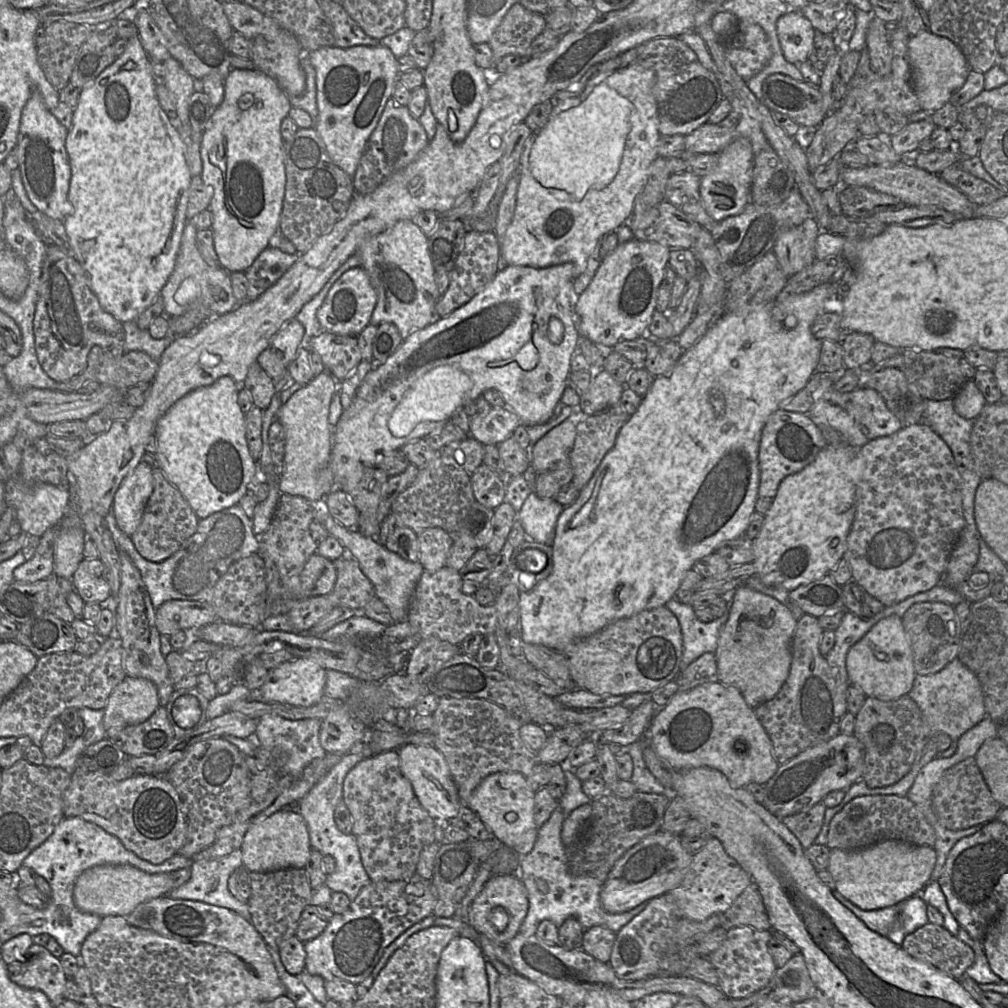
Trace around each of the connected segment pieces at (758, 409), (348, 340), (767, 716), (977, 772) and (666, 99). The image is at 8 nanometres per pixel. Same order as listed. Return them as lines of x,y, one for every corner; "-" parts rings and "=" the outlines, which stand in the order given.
829,282
818,285
811,291
790,296
779,303
782,313
794,315
796,318
796,324
791,329
786,329
783,321
773,318
771,303
760,305
746,315
724,314
694,346
683,351
667,374
653,379
639,408
619,430
614,446
607,452
576,500
559,515
551,545
552,572
531,591
520,592
519,633
524,643
543,645
562,652
570,643
589,637
616,620
631,617
643,610
665,606
675,597
684,575
693,568
696,561
716,552
722,542
745,536
759,497
758,454
763,427
769,416
779,409
780,402
803,389
816,373
822,341
814,337
811,325
817,317
825,313
825,302
832,294
838,294
838,287
837,284
=
322,331
308,339
305,346
319,354
325,369
338,380
347,378
363,360
357,336
=
804,614
799,619
791,643
792,661
787,680
775,697
755,708
755,714
771,739
774,755
780,765
804,750
835,737
840,733
840,723
848,711
846,697
850,682
841,676
836,667
830,666
826,657
820,653
823,632
818,618
=
970,757
943,773
933,788
932,808
938,821
944,827
950,830
961,830
983,825
995,819
1002,807
992,796
975,757
=
679,37
649,40
619,55
620,68
641,65
654,70
656,82
652,88
660,135
688,135
709,117
724,99
715,75
698,60
696,53

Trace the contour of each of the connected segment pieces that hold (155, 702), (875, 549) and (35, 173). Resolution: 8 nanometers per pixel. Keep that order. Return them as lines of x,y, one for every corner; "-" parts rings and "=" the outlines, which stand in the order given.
126,676
111,692
104,708
103,726
122,730
146,721
160,706
158,691
145,678
=
926,423
904,426
894,434
869,441
859,449
864,458
864,471
856,490
856,512
847,539
844,559
852,571
852,581
866,590
885,606
892,606
918,593
928,591
942,583
950,555
965,529
963,515
961,476
957,470
953,454
944,440
=
34,92
22,110
16,146
18,169
30,201
40,212
61,221
73,212
68,200
71,166
65,145
67,134
68,130
45,106
41,95

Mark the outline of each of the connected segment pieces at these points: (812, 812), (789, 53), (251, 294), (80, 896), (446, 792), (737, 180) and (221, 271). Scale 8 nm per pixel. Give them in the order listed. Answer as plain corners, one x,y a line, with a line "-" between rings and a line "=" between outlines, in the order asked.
821,801
807,811
786,816
781,820
806,850
815,843
821,831
826,809
=
789,10
776,22
782,54
789,63
799,65
808,61
814,46
815,29
800,11
=
277,247
265,248
245,271
248,279
247,299
254,301
274,285
298,260
295,254
284,253
=
98,865
77,877
73,899
76,907
83,912
100,917
123,916
143,902
169,894
171,880
169,873
149,874
131,865
=
406,745
398,749
401,773
409,780
420,805
440,823
457,816
463,805
443,755
434,746
=
738,138
719,153
716,168
701,178
700,197
703,207
716,222
742,213
751,202
753,160
754,153
751,142
747,138
=
188,221
182,234
175,267
161,290
164,315
167,317
181,316
194,307
205,308
213,316
219,316
234,310
238,306
231,286
230,273
221,266
210,266
200,255
196,244
197,231
193,222

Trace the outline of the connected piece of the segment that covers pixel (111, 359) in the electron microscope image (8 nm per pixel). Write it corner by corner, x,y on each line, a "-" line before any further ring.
93,346
87,357
86,368
70,380
57,383
57,390
77,392
85,381
93,380
100,385
111,385
126,391
139,383
151,383
158,366
158,361
142,351
113,356
100,346

